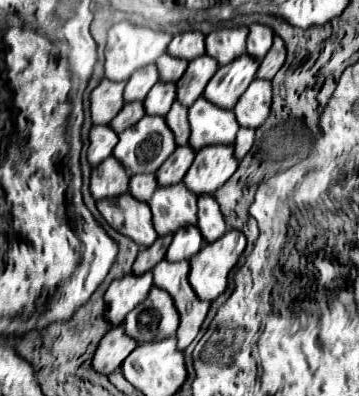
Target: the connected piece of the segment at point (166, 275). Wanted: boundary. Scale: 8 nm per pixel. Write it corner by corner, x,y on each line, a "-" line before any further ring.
162,260
152,268
154,286
166,290
172,296
174,306
178,308
180,314
180,326
176,334
178,350
186,350
190,346
190,342
200,332
200,326
210,308
210,302
200,300
190,288
188,270
190,270
188,262
168,262
168,260

